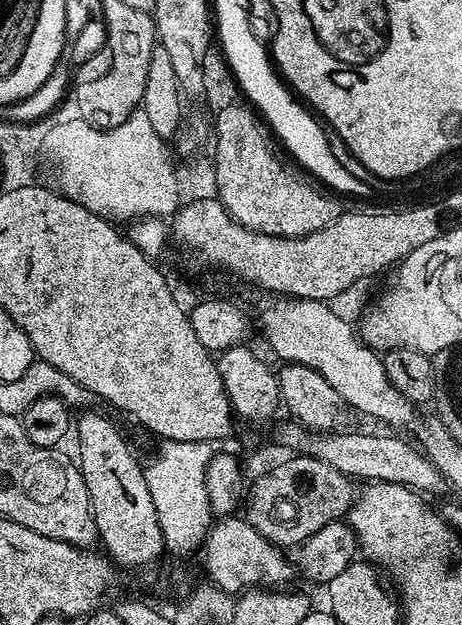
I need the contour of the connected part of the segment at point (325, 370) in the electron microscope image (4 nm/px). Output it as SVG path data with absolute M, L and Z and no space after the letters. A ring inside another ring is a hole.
M280 294L274 295L261 308L261 332L265 335L266 342L273 347L274 354L279 358L278 361L311 366L311 370L327 378L331 390L335 390L335 394L339 394L339 398L348 407L350 404L355 411L362 412L365 416L374 416L375 419L390 424L393 427L390 429L393 430L401 430L397 428L405 428L412 422L415 405L407 398L403 398L399 390L395 390L395 386L387 378L384 359L359 339L354 325L352 328L326 301L298 300Z

